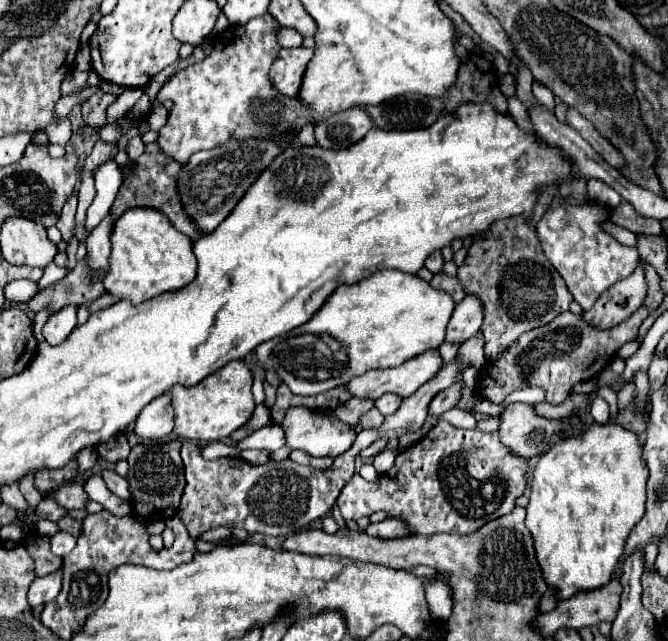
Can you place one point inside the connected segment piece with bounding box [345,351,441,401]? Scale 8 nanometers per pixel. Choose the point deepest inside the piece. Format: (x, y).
(409, 376)

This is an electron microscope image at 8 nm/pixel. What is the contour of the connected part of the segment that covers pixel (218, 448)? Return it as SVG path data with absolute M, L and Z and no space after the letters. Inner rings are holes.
M209 443L203 447L205 459L219 459L219 457L241 457L241 451L237 451L235 445L225 443Z

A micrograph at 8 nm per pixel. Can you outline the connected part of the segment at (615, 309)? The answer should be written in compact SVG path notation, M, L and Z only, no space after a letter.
M637 267L627 279L622 279L612 285L597 303L584 312L585 321L593 323L593 327L609 329L621 323L631 313L635 313L647 295L647 283L643 269Z

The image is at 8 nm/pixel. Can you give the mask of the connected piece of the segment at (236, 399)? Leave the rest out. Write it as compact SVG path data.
M245 361L227 363L221 371L209 375L201 383L193 387L173 387L169 389L173 413L175 413L175 427L173 433L179 439L191 441L221 441L229 437L235 429L245 425L255 409L253 393L251 393L253 377Z

